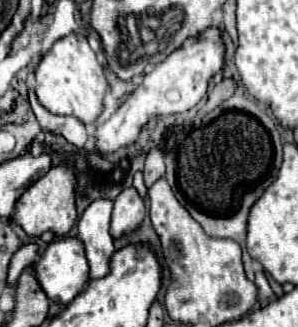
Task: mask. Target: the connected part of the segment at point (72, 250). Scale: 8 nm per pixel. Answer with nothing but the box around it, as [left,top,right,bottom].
[32,237,88,305]

